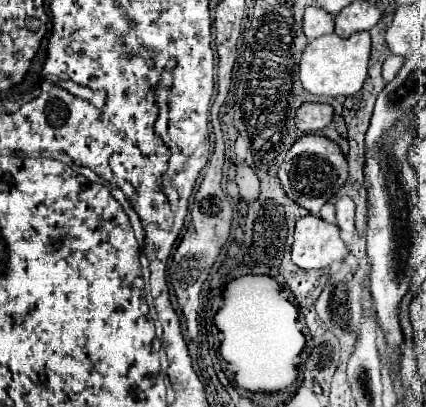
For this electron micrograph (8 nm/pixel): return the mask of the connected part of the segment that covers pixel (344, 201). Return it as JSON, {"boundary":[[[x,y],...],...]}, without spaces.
{"boundary":[[[342,196],[336,202],[336,224],[344,236],[354,234],[354,202],[348,196]]]}

